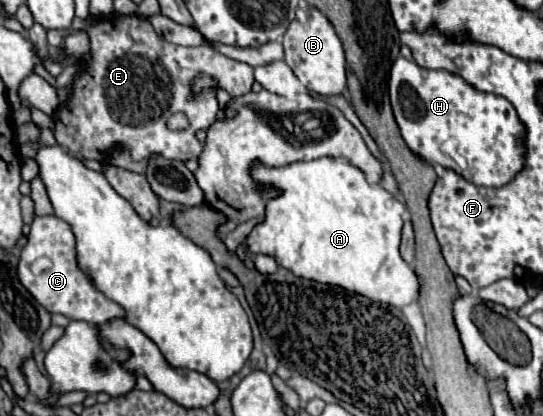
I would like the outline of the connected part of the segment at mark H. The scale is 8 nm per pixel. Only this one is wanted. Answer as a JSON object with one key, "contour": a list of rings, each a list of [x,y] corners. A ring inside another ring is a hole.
{"contour":[[[399,56],[391,68],[389,96],[403,140],[413,154],[419,154],[419,158],[431,162],[431,166],[439,164],[455,170],[465,180],[485,188],[505,186],[525,166],[525,126],[519,122],[513,104],[503,96],[479,92],[457,74],[427,70],[403,56]],[[451,136],[459,140],[459,154],[467,158],[467,168],[459,168],[455,160],[439,150]]]}

